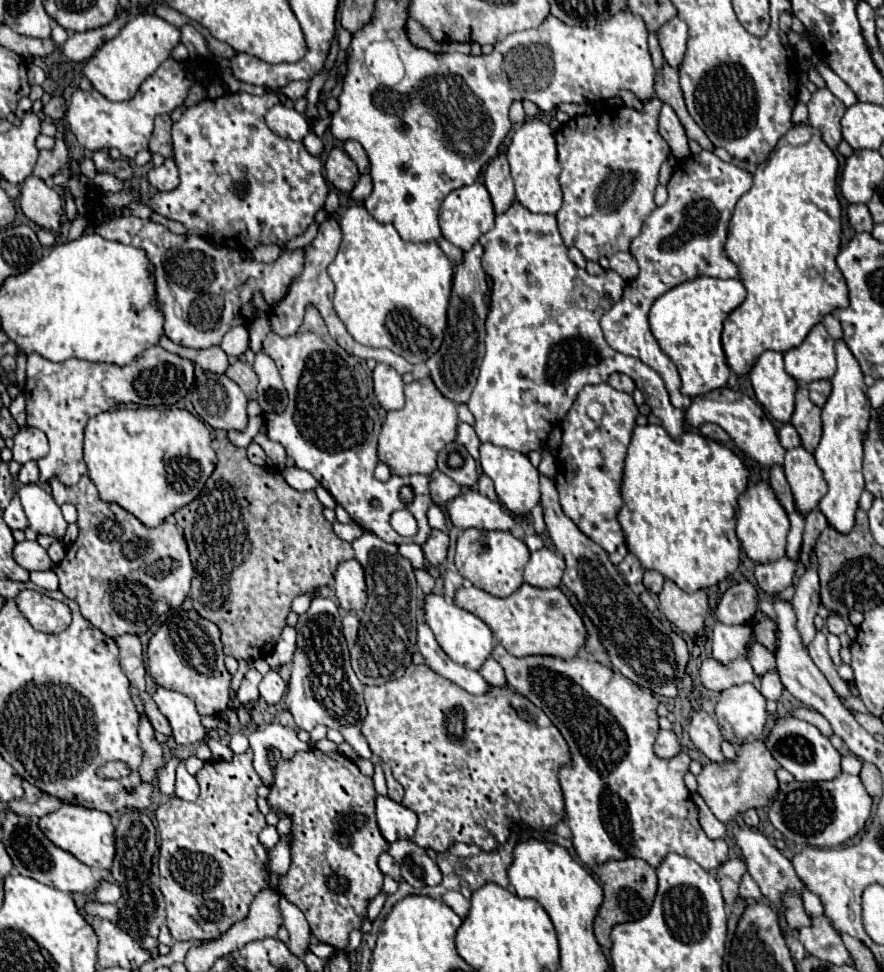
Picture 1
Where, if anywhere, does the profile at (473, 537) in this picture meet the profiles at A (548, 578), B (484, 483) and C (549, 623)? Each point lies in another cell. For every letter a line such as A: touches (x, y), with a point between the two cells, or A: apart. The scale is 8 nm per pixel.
A: touches (524, 567)
B: apart
C: touches (491, 593)

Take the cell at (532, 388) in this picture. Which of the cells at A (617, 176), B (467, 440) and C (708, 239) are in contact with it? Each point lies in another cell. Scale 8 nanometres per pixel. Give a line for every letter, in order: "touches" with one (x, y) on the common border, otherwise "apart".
A: touches (559, 231)
B: touches (477, 435)
C: touches (633, 355)

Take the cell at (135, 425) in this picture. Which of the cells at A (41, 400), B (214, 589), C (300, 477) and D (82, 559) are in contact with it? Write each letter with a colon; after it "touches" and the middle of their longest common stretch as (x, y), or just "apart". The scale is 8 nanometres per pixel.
A: touches (83, 435)
B: touches (204, 484)
C: apart
D: touches (122, 507)

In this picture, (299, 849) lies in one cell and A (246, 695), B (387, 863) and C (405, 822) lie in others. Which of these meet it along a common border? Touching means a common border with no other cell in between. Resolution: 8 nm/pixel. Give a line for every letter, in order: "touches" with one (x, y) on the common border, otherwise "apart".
A: apart
B: touches (378, 864)
C: touches (380, 831)

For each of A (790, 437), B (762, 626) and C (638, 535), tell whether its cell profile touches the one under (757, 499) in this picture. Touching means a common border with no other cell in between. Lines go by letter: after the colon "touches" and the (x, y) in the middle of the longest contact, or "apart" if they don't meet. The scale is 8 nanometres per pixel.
A: apart
B: apart
C: touches (736, 519)

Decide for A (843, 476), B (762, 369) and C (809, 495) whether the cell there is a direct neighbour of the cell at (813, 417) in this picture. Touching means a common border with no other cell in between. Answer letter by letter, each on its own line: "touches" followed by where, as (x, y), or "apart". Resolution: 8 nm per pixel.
A: touches (822, 430)
B: touches (794, 403)
C: touches (806, 449)

